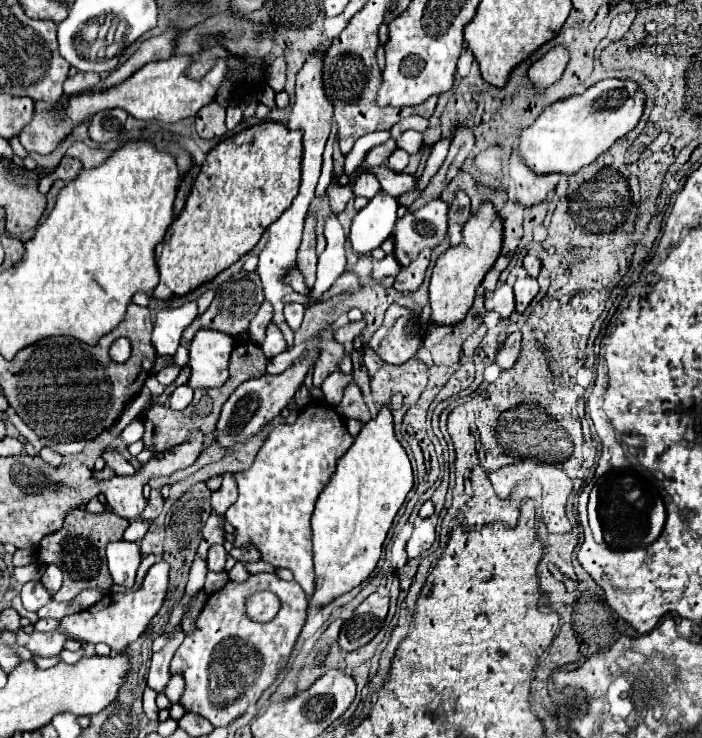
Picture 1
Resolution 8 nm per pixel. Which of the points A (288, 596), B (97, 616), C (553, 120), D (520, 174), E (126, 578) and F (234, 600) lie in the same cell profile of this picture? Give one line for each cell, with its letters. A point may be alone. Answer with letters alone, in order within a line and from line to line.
A F
B
C
D
E

